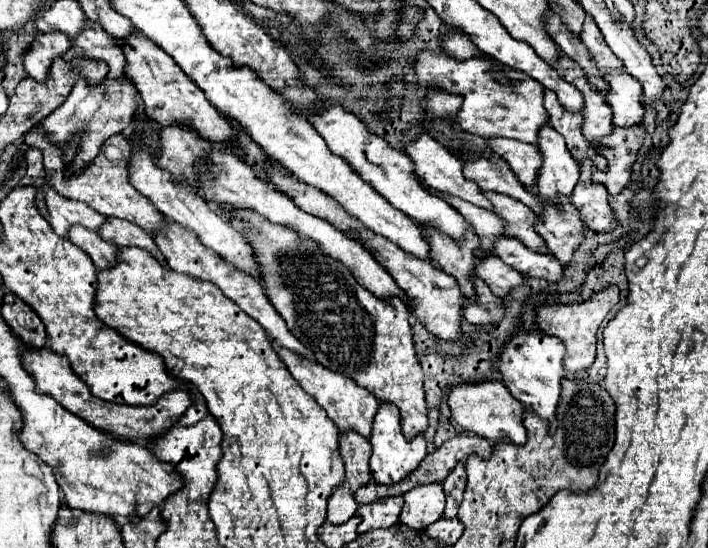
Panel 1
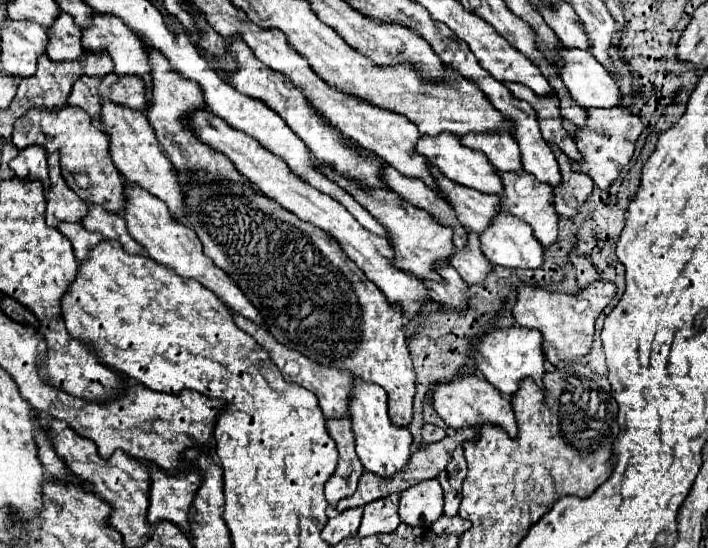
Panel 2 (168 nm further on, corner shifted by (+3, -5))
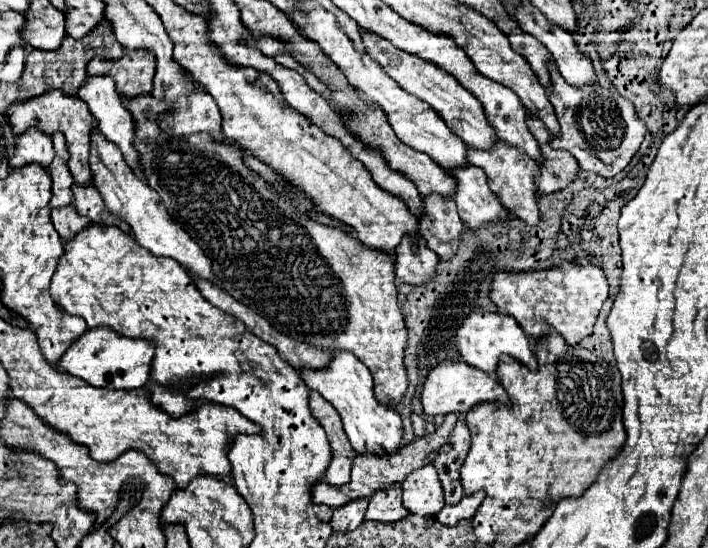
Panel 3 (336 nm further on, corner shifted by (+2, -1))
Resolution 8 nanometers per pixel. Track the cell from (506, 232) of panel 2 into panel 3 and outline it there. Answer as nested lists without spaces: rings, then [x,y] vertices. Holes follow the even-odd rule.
[[[463,166],[449,170],[453,178],[457,178],[457,194],[453,200],[461,214],[461,220],[469,228],[479,228],[487,222],[499,222],[505,218],[507,210],[501,206],[497,194],[491,192],[487,178],[481,168]]]

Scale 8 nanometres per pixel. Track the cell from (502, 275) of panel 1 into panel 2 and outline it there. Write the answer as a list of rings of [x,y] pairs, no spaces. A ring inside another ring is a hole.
[[[478,234],[468,236],[468,248],[462,252],[454,252],[450,258],[450,264],[458,270],[458,274],[468,282],[468,284],[482,284],[486,276],[492,272],[492,264],[484,258],[480,250],[480,240]]]

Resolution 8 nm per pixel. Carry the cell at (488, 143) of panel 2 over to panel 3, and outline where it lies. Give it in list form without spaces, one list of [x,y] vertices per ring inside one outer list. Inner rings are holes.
[[[365,32],[363,36],[363,44],[369,50],[369,54],[381,64],[381,68],[409,94],[413,94],[415,98],[427,102],[441,118],[443,122],[449,126],[451,132],[455,132],[467,146],[471,148],[479,148],[479,150],[487,150],[495,144],[497,136],[495,130],[491,128],[491,124],[485,118],[483,106],[481,102],[477,102],[477,98],[467,92],[451,74],[447,74],[445,70],[441,70],[439,66],[433,66],[431,62],[425,62],[413,54],[407,54],[403,50],[397,50],[391,42],[387,42],[385,38],[373,34],[373,32]]]

